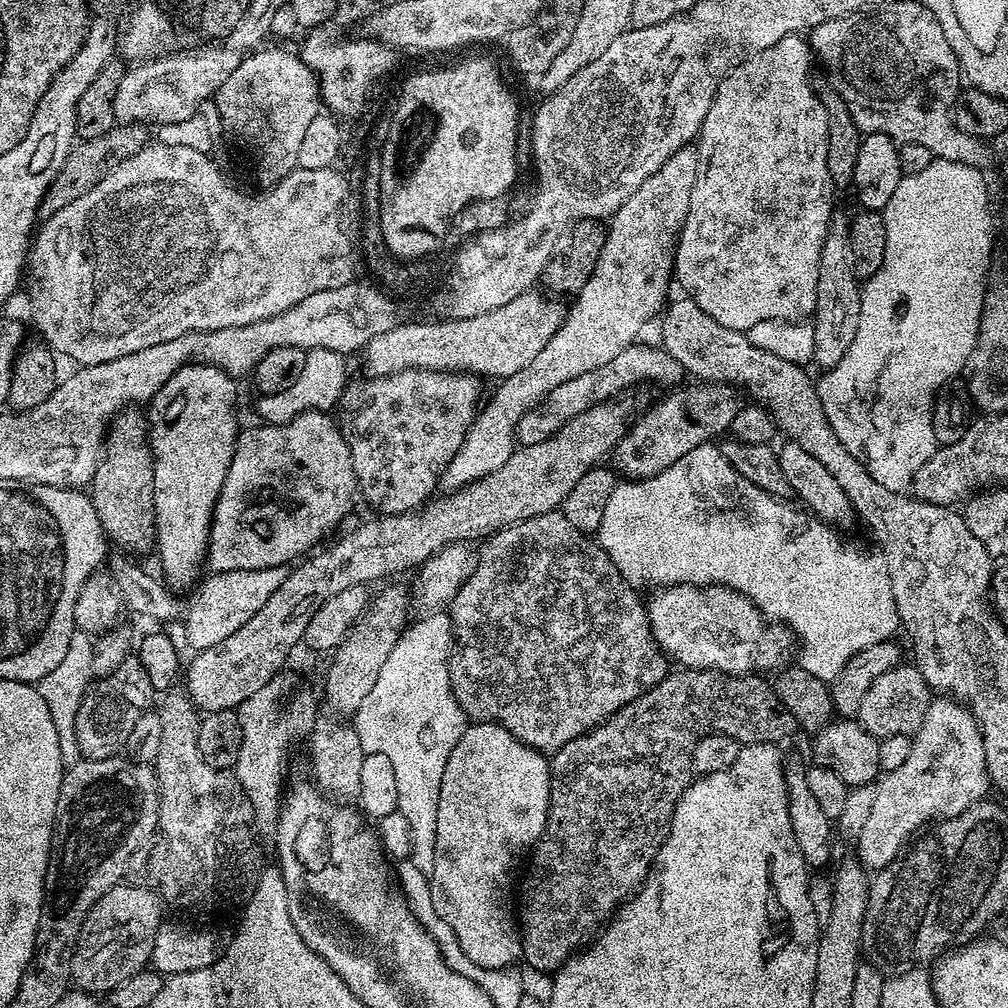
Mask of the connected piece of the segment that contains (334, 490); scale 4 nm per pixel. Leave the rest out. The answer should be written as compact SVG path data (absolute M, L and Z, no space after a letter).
M309 411L298 414L285 424L265 423L260 428L239 433L212 515L206 564L209 569L212 567L213 573L291 565L297 558L311 553L327 532L334 531L336 524L343 522L344 515L352 508L352 495L355 497L358 489L350 450L344 435L330 417L327 411Z

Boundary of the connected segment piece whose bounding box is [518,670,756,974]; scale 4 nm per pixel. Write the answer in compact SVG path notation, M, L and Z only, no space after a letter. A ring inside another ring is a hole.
M672 670L665 676L660 684L655 684L649 692L644 692L634 702L630 702L625 708L618 709L612 716L608 717L603 724L584 733L583 736L566 742L554 753L550 760L552 770L552 793L550 794L550 806L548 807L548 821L546 830L540 835L536 847L531 849L532 865L524 876L524 885L518 888L518 927L520 929L520 943L522 945L522 956L527 967L536 968L539 972L555 973L563 968L570 957L581 951L582 946L589 943L588 935L595 933L601 926L607 925L613 919L614 913L639 889L643 884L652 864L656 861L658 850L662 842L668 836L668 827L672 821L672 815L676 804L684 796L684 791L694 779L692 771L692 751L700 737L711 732L725 732L728 736L733 734L746 734L754 732L756 726L740 726L742 718L736 718L740 714L720 714L720 692L732 690L730 676L723 672L706 672L703 670Z

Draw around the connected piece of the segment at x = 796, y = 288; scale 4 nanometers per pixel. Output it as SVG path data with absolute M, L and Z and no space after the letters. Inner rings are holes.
M790 34L780 39L774 46L759 51L744 59L738 66L724 76L719 84L718 93L710 106L710 111L700 127L698 137L698 155L700 169L694 182L694 190L690 194L690 210L686 210L684 225L674 249L674 276L685 288L687 299L690 299L714 322L726 326L730 330L747 333L749 328L758 326L758 322L778 320L781 322L800 322L811 317L816 311L816 291L818 290L818 266L822 258L822 246L828 237L828 229L832 226L832 192L834 185L826 170L826 146L828 145L828 115L824 103L819 98L817 89L810 84L811 47L798 34Z

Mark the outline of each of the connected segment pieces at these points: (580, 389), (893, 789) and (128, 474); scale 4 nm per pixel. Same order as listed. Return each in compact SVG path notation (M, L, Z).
M643 342L632 344L622 354L618 354L606 366L598 366L598 370L590 370L590 374L582 374L562 386L558 386L547 396L537 408L532 408L516 423L516 439L521 445L546 442L562 426L578 414L590 410L599 404L607 404L613 398L619 397L623 388L632 388L643 380L652 384L676 384L685 379L686 373L678 361L670 353L659 347L647 348Z
M933 699L927 714L925 714L920 731L912 740L912 749L906 762L902 762L902 766L898 766L898 770L883 773L875 785L870 818L867 819L866 826L854 840L854 845L860 851L858 853L860 863L868 870L885 868L891 860L896 859L905 851L906 845L917 833L927 829L933 822L953 820L954 817L973 808L975 804L981 803L987 797L984 795L987 794L988 788L990 789L990 781L986 766L986 750L976 719L965 705L955 699Z
M135 407L124 409L108 425L104 454L90 485L90 499L104 535L128 552L152 552L156 547L154 510L154 458L148 438L148 421Z

